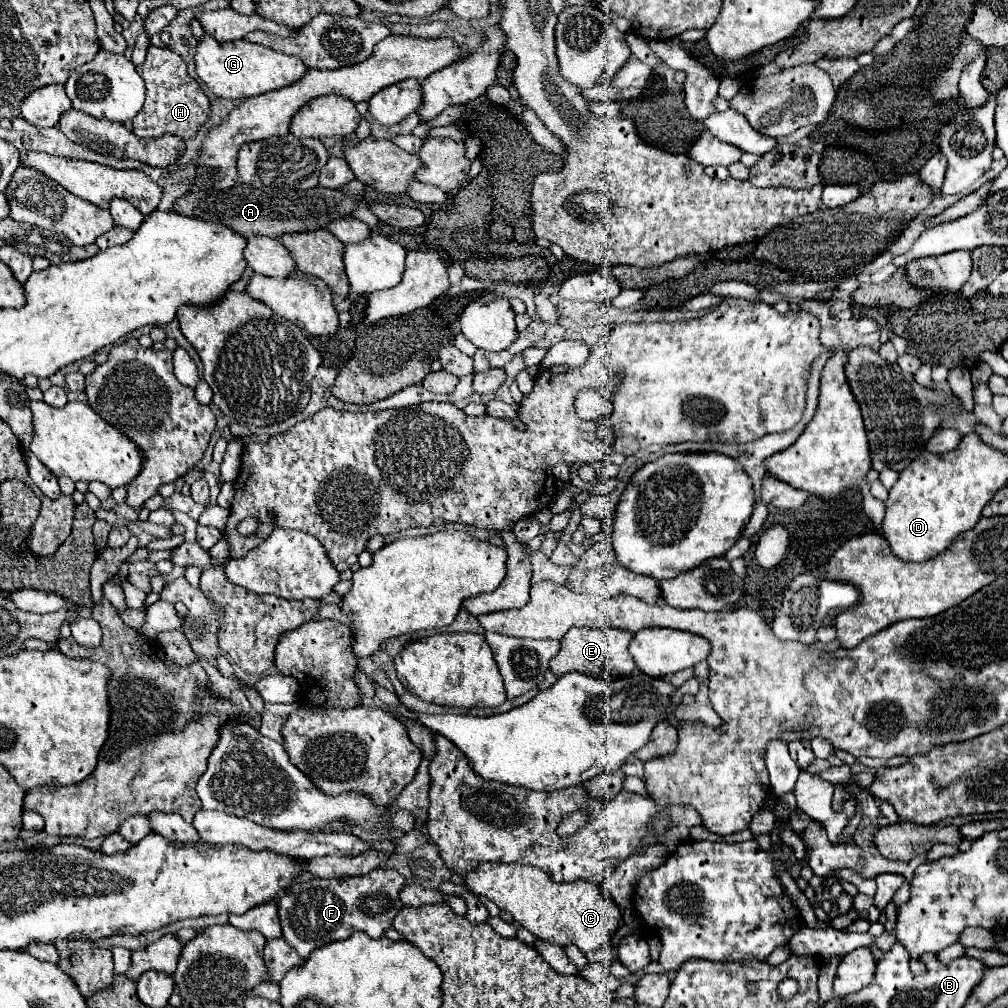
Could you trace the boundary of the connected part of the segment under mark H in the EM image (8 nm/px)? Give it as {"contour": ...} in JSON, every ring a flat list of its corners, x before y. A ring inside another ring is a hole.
{"contour":[[150,46,146,60,136,68,146,84,146,100,142,110,136,114,134,134,138,138,158,138,164,134,174,134,182,140,188,140,196,134,198,126,206,122,210,104,206,94,200,90,198,82,192,80,186,72,186,64,172,48]]}

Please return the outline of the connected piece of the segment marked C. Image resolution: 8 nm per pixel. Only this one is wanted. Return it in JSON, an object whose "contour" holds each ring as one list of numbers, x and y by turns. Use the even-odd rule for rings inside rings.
{"contour":[[482,862,468,876,464,876,464,880,474,894,482,894,494,900,500,910,506,910,536,938,554,942,564,948,576,944,584,954,598,950,618,930,620,924,620,908,606,900,602,888,594,882,558,884,536,866,498,862]]}

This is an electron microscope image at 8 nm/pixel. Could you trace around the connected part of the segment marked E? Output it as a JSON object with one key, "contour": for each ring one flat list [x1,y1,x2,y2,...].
{"contour":[[570,628,570,632,562,638,562,648,554,660,550,660,550,670,554,676,562,676,566,672,584,672,608,680,616,680,618,676,630,676,636,668,628,644,632,640,632,634,626,630,592,630,592,628]]}

